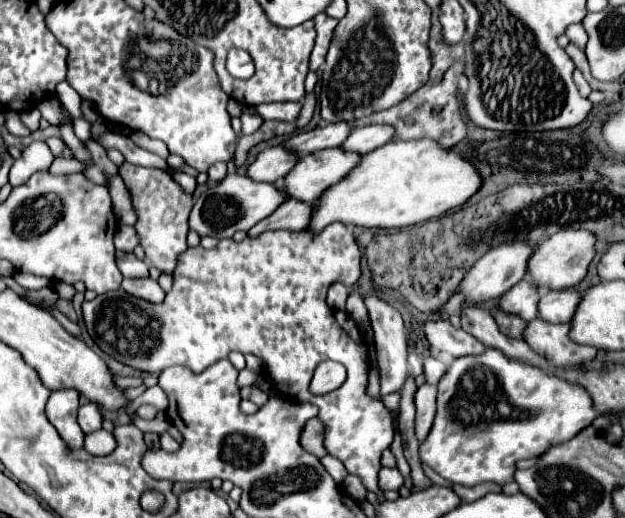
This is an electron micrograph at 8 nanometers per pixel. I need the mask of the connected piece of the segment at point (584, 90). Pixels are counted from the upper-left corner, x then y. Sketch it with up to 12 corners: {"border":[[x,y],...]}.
{"border":[[575,68],[573,80],[582,97],[588,98],[592,89],[580,70]]}

